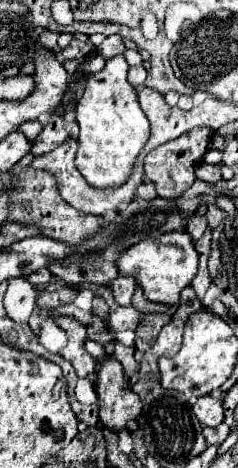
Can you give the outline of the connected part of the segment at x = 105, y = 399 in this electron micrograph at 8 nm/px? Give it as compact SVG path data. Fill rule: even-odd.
M105 357L105 361L101 361L101 371L97 373L97 397L99 419L115 433L129 429L129 421L137 421L141 415L143 401L131 391L117 359Z

